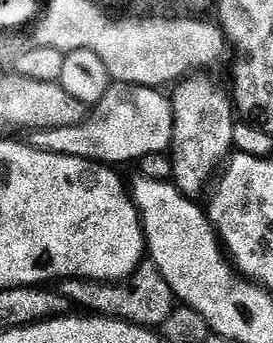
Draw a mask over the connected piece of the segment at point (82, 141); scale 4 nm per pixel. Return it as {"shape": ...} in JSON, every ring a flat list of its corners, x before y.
{"shape":[[115,84,79,125,31,132,29,144,40,151,85,157,87,161,107,167,119,167,129,161,138,163,142,157,153,153,165,154,174,143,174,106,171,98,164,94,148,86]]}

